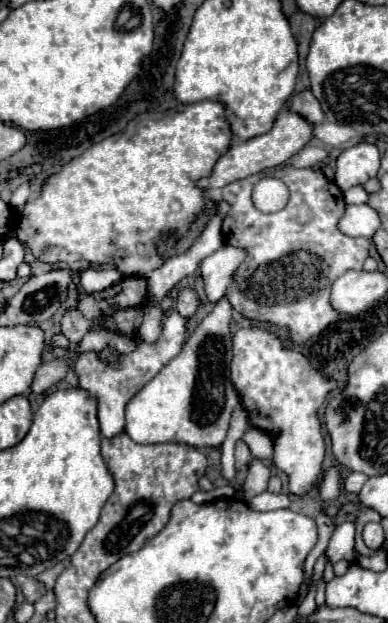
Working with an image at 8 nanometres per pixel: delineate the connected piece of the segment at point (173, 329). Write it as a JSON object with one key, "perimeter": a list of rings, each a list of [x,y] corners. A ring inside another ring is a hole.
{"perimeter":[[[174,308],[168,310],[164,322],[162,322],[162,332],[160,338],[156,342],[144,342],[138,340],[136,348],[130,354],[118,354],[118,368],[108,366],[108,360],[100,358],[100,352],[82,352],[76,360],[74,372],[80,380],[80,388],[86,390],[98,406],[98,422],[100,422],[100,434],[106,438],[112,438],[120,432],[124,432],[124,406],[128,404],[128,400],[132,398],[132,394],[136,394],[136,390],[140,390],[140,386],[144,386],[144,382],[152,380],[164,364],[168,364],[184,346],[184,338],[186,338],[186,328],[188,328],[190,318],[180,316]]]}

